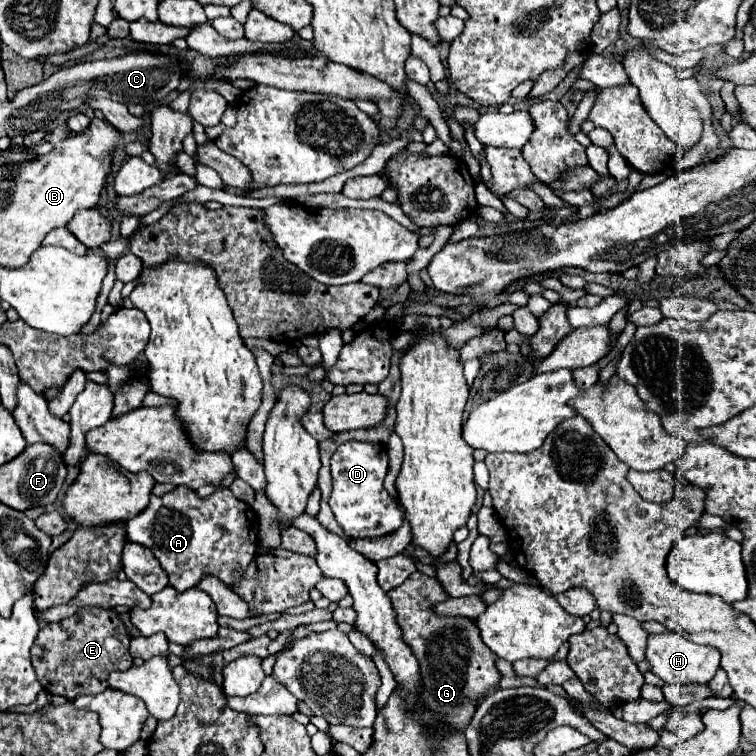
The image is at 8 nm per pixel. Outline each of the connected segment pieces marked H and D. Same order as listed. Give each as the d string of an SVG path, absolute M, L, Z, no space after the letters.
M665 632L647 636L645 658L651 664L651 672L667 684L707 684L715 676L721 656L711 646L697 646L675 632Z
M345 442L331 456L333 492L329 506L347 538L377 538L395 532L403 522L403 512L383 486L387 474L387 450L369 442Z

